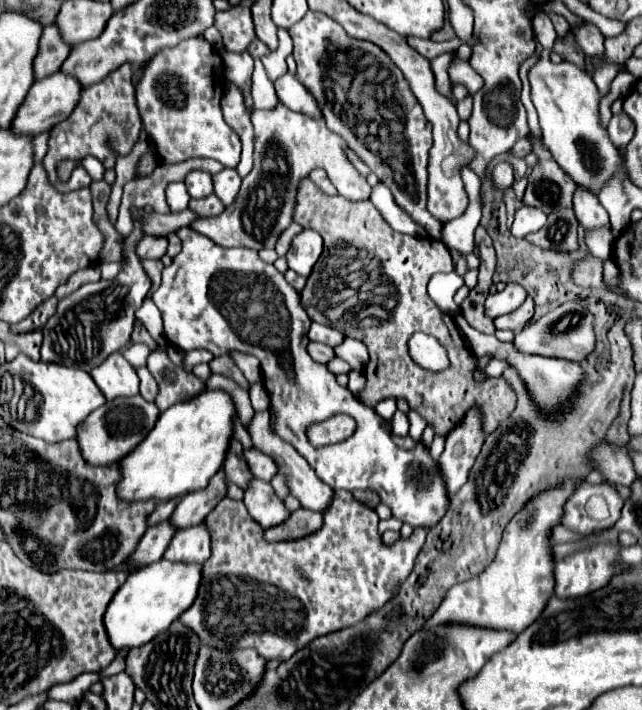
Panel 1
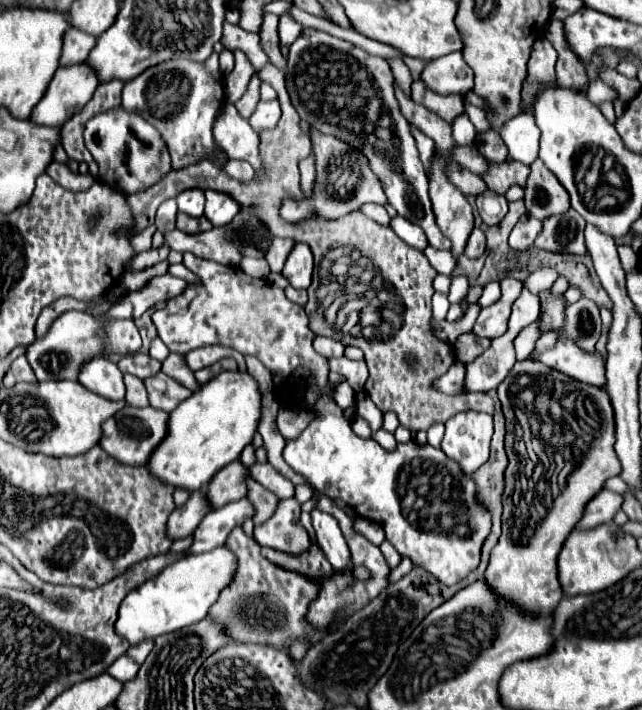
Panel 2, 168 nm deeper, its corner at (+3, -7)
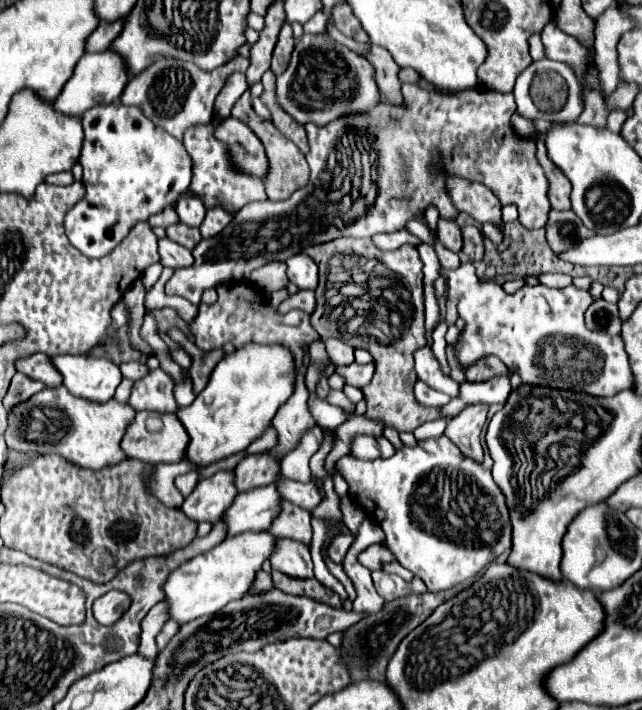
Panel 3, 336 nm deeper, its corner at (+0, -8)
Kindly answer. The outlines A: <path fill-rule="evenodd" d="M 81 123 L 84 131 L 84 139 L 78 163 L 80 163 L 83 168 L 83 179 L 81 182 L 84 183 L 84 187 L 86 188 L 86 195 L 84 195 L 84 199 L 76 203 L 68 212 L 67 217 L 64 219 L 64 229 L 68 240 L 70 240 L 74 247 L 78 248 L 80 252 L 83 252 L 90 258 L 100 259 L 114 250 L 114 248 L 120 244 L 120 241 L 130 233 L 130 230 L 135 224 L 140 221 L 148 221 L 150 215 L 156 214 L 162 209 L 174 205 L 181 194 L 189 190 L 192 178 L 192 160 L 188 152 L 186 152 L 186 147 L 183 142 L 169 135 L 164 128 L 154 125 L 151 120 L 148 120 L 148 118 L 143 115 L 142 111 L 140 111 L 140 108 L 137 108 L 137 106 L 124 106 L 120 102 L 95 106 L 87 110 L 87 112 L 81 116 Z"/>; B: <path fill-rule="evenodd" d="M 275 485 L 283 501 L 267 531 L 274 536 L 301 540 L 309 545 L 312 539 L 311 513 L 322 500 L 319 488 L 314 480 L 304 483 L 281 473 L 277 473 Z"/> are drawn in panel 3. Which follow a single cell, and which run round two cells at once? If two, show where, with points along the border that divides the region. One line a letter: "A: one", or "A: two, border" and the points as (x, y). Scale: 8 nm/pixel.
A: one
B: two, border (283, 500), (291, 501), (310, 513)

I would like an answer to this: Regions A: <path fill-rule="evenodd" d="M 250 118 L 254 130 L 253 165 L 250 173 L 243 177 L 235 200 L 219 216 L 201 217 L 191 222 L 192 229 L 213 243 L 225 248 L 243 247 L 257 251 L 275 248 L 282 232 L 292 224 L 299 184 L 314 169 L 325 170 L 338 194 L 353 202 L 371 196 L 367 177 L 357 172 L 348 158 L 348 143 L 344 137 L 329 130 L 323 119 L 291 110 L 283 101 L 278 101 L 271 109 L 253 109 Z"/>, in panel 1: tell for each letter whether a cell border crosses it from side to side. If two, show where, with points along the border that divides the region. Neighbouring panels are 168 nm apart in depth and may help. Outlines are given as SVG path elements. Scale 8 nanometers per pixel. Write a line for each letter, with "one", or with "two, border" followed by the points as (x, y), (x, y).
A: one

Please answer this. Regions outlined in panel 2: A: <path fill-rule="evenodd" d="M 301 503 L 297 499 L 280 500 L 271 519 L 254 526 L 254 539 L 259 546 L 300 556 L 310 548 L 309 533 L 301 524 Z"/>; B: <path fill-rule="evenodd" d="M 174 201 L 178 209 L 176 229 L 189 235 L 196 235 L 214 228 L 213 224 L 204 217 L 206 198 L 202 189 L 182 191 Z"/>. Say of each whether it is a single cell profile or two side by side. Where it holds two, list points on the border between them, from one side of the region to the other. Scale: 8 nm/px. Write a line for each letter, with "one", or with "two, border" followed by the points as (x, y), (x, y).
A: one
B: two, border (178, 212), (184, 212), (190, 216), (203, 216)

